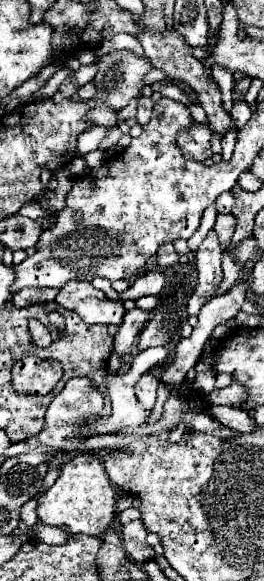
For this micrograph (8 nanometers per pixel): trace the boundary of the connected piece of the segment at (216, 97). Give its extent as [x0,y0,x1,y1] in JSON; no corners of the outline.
[136,30,236,138]

